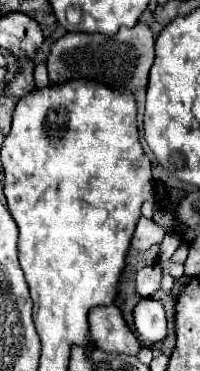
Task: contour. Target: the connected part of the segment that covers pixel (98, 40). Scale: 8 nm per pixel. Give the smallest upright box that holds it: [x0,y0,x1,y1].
[46,21,154,93]

